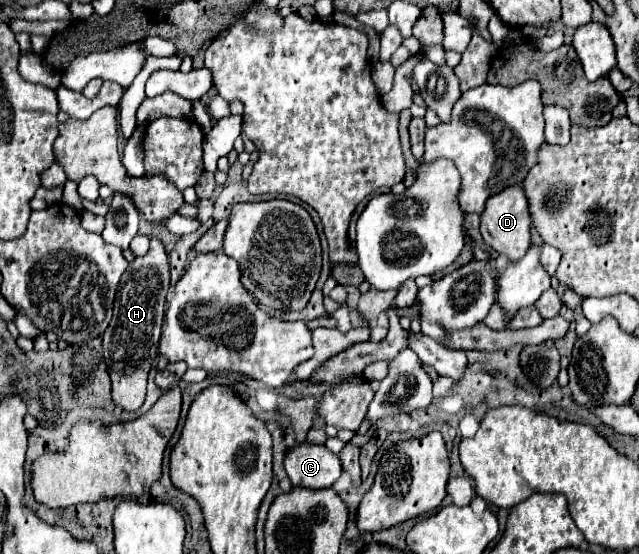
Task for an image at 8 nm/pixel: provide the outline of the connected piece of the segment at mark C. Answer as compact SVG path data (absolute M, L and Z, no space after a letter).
M298 444L284 458L284 470L292 482L292 488L322 490L330 488L342 474L338 456L326 450L326 446Z

